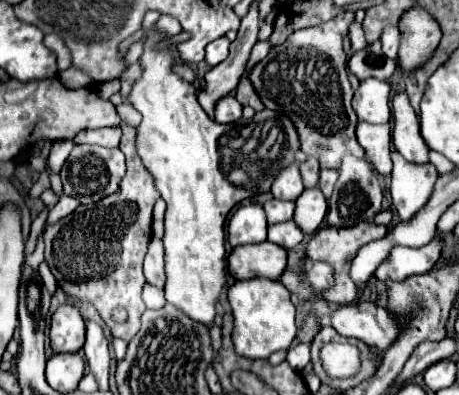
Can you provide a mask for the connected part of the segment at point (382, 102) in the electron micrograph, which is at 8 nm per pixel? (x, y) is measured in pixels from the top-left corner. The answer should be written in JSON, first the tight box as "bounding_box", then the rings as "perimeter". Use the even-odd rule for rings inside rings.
{"bounding_box":[354,79,390,123],"perimeter":[[[366,79],[354,93],[354,111],[358,121],[388,123],[390,121],[390,85],[380,79]]]}

